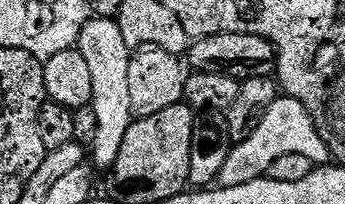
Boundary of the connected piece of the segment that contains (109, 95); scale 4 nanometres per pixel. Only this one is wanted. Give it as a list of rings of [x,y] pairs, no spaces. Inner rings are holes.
[[[109,17],[88,20],[77,47],[81,55],[85,55],[85,64],[93,75],[93,99],[90,105],[97,113],[97,139],[90,146],[89,157],[95,160],[93,165],[96,170],[107,171],[115,164],[121,143],[125,140],[125,131],[129,131],[133,120],[129,103],[129,63],[133,50],[125,43],[118,20]]]

